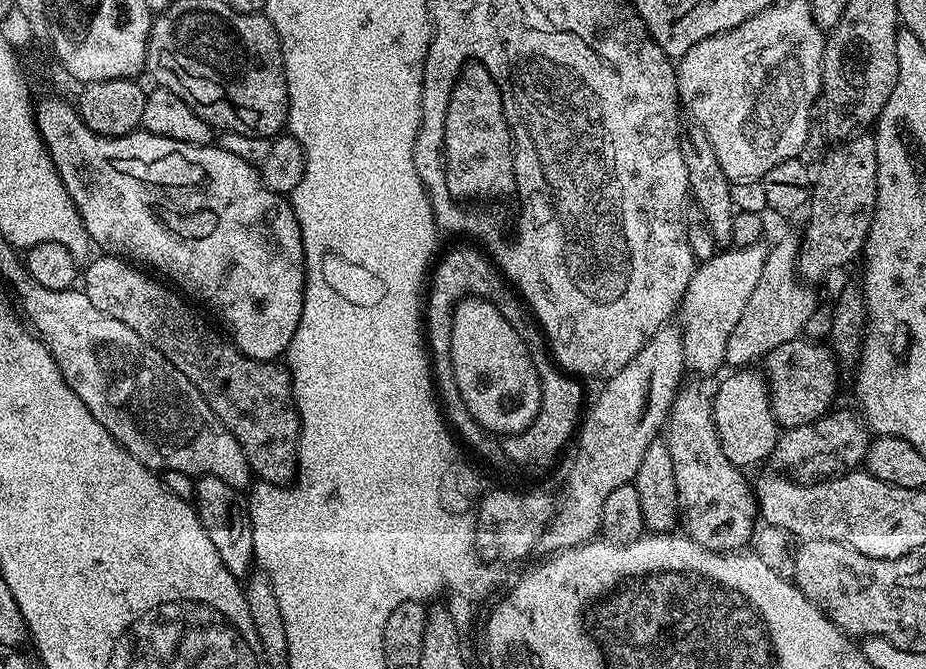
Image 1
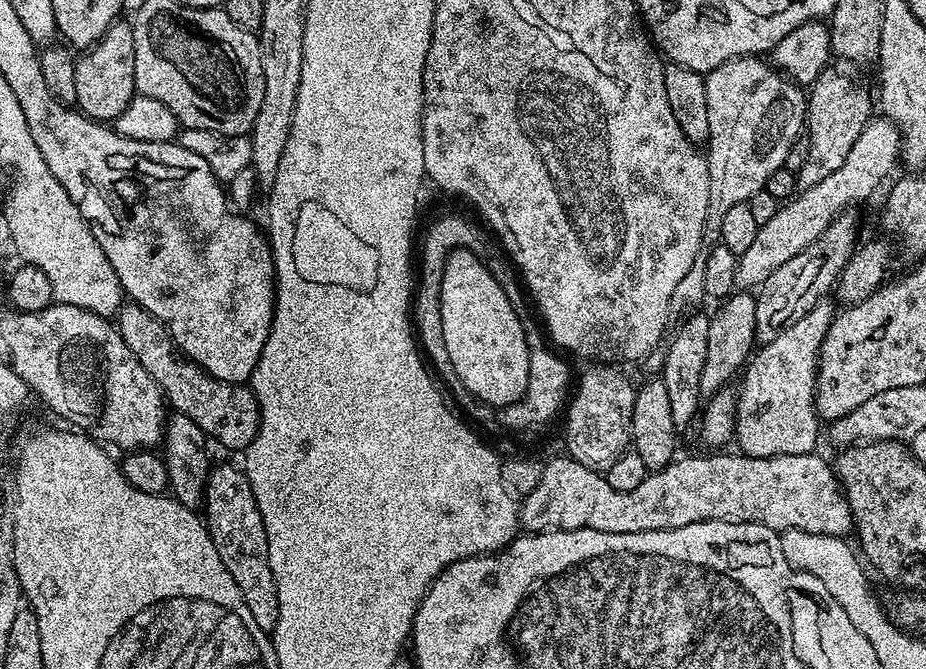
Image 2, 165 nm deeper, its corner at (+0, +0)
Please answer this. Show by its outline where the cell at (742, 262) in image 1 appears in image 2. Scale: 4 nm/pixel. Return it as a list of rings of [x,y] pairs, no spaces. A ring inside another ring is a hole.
[[[887,118],[869,120],[862,134],[858,134],[858,142],[854,142],[850,154],[846,154],[846,162],[842,162],[834,174],[822,178],[818,186],[803,189],[795,198],[789,199],[770,222],[759,225],[754,242],[736,261],[737,285],[752,290],[763,284],[774,270],[778,270],[778,266],[782,266],[782,262],[790,262],[794,254],[806,250],[806,246],[810,246],[810,242],[814,242],[814,238],[818,238],[836,216],[856,206],[852,204],[859,200],[866,199],[891,174],[892,167],[899,160],[900,131]]]

